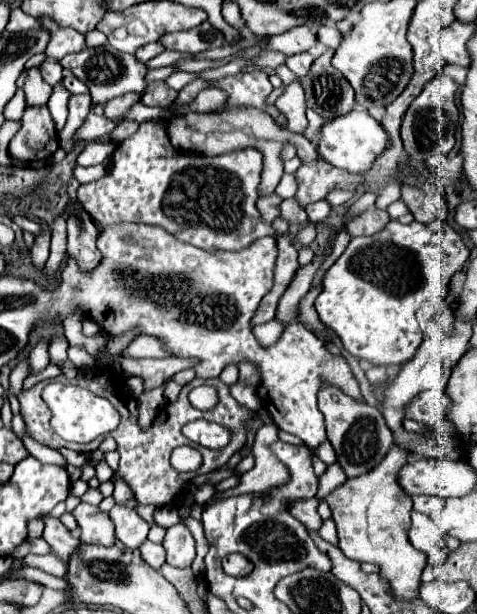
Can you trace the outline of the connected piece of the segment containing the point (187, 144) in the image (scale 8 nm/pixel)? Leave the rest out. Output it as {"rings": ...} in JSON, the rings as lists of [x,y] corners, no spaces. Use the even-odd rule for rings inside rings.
{"rings":[[[235,106],[235,108],[223,110],[223,112],[209,112],[209,114],[177,116],[169,122],[167,134],[171,138],[171,144],[177,150],[195,152],[195,154],[203,154],[203,156],[217,156],[217,154],[225,154],[229,150],[241,150],[241,148],[249,148],[249,146],[261,150],[265,168],[261,174],[259,196],[272,194],[284,174],[284,162],[279,160],[279,152],[285,142],[291,142],[297,148],[297,156],[303,158],[303,164],[309,164],[315,160],[315,150],[311,148],[313,144],[305,136],[297,136],[289,130],[281,130],[279,126],[275,126],[273,118],[265,110],[251,108],[251,106]]]}

